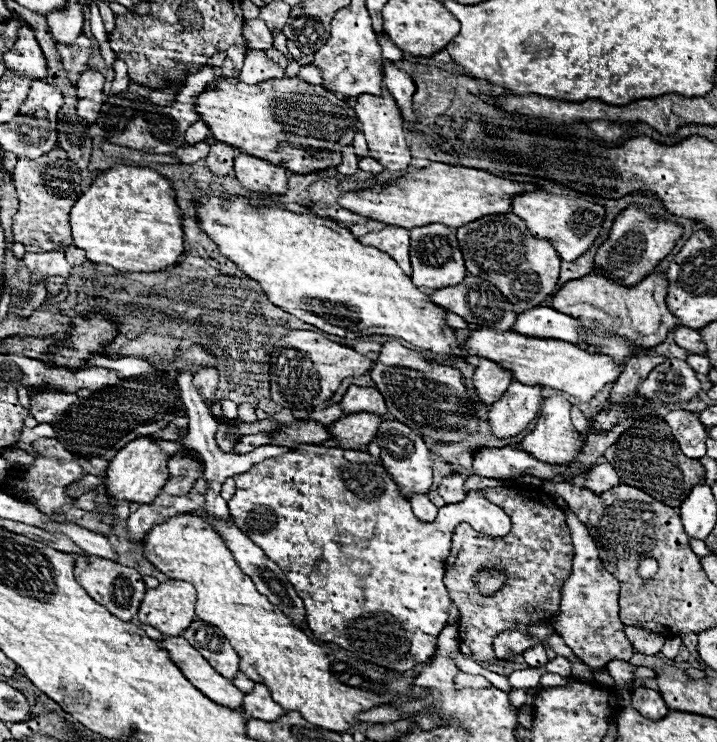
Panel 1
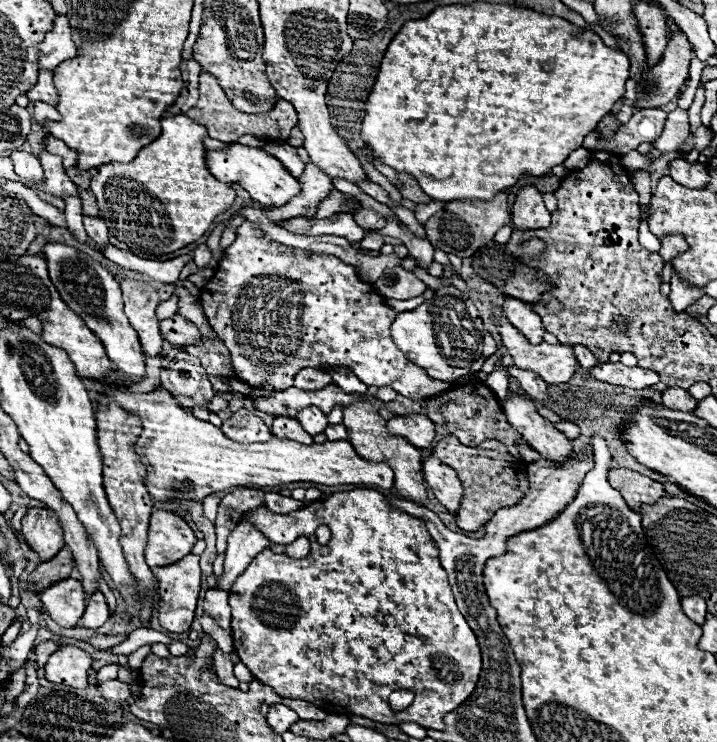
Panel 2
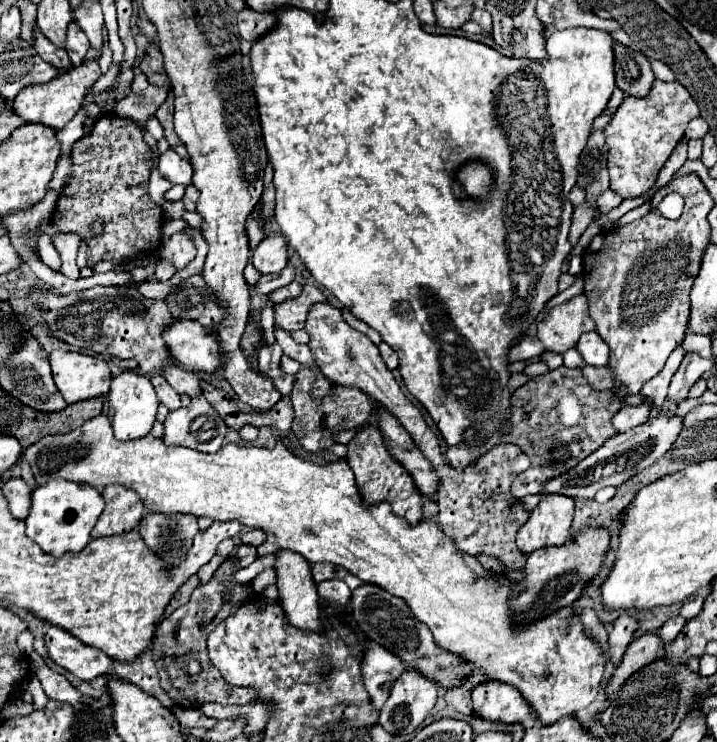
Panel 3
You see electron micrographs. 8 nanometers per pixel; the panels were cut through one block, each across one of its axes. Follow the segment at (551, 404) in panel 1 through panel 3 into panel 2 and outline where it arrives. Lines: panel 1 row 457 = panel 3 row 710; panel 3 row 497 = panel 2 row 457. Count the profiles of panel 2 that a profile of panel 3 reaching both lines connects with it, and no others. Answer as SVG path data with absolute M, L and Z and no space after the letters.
M110 388L104 392L104 396L118 402L124 410L140 416L140 420L142 420L142 436L138 436L138 442L132 448L140 456L142 464L148 468L144 482L146 482L150 496L156 502L170 502L172 496L204 500L206 494L222 492L232 486L260 486L262 488L262 486L280 486L280 484L290 484L290 482L318 482L318 484L326 484L326 486L368 484L368 486L380 486L384 490L390 490L394 484L394 476L392 476L392 470L388 464L384 464L384 462L376 464L376 462L360 458L348 440L306 446L296 440L272 438L266 444L264 442L240 444L240 442L234 442L228 436L224 436L218 426L198 420L196 416L182 410L176 404L176 400L170 396L170 392L166 392L164 388L158 388L148 394L130 394L124 390Z

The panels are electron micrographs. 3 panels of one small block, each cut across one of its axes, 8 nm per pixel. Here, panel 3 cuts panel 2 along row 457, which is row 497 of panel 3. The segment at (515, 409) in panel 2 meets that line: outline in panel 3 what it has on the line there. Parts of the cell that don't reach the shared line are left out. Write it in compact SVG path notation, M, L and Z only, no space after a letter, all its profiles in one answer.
M542 494L526 524L518 530L516 542L524 554L548 546L562 546L570 536L574 500L562 494Z

